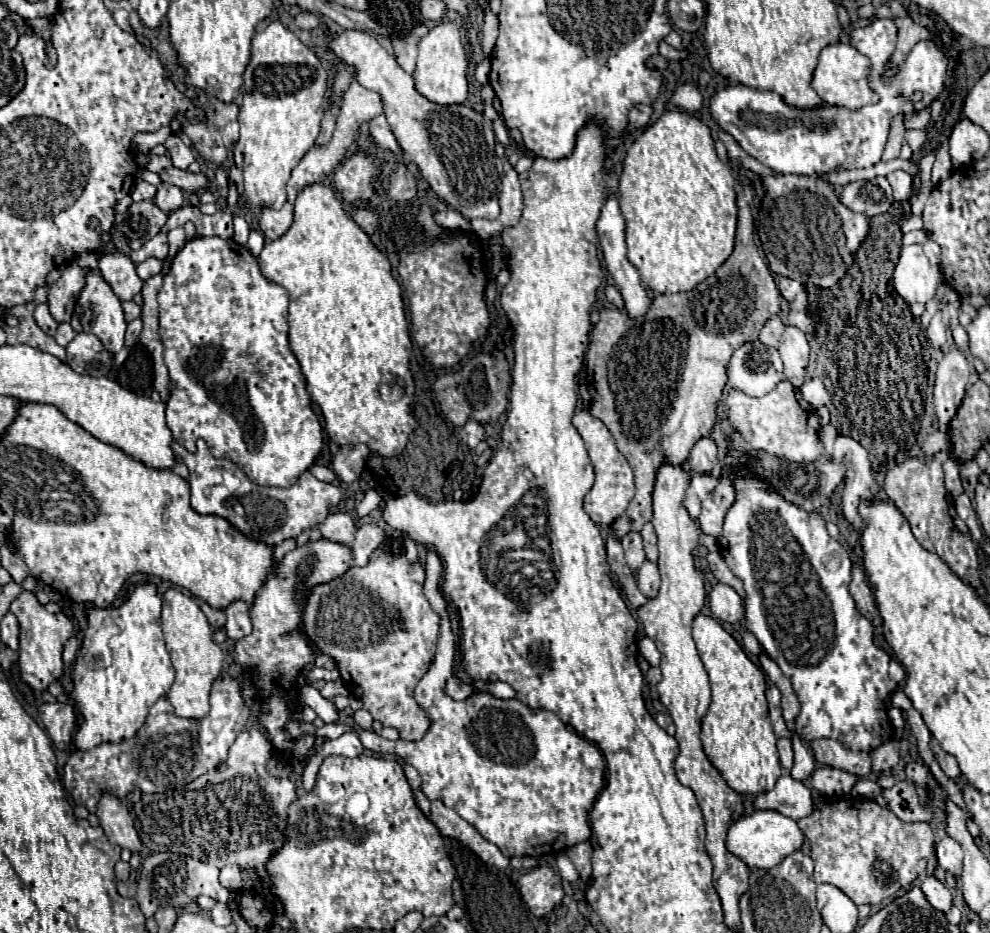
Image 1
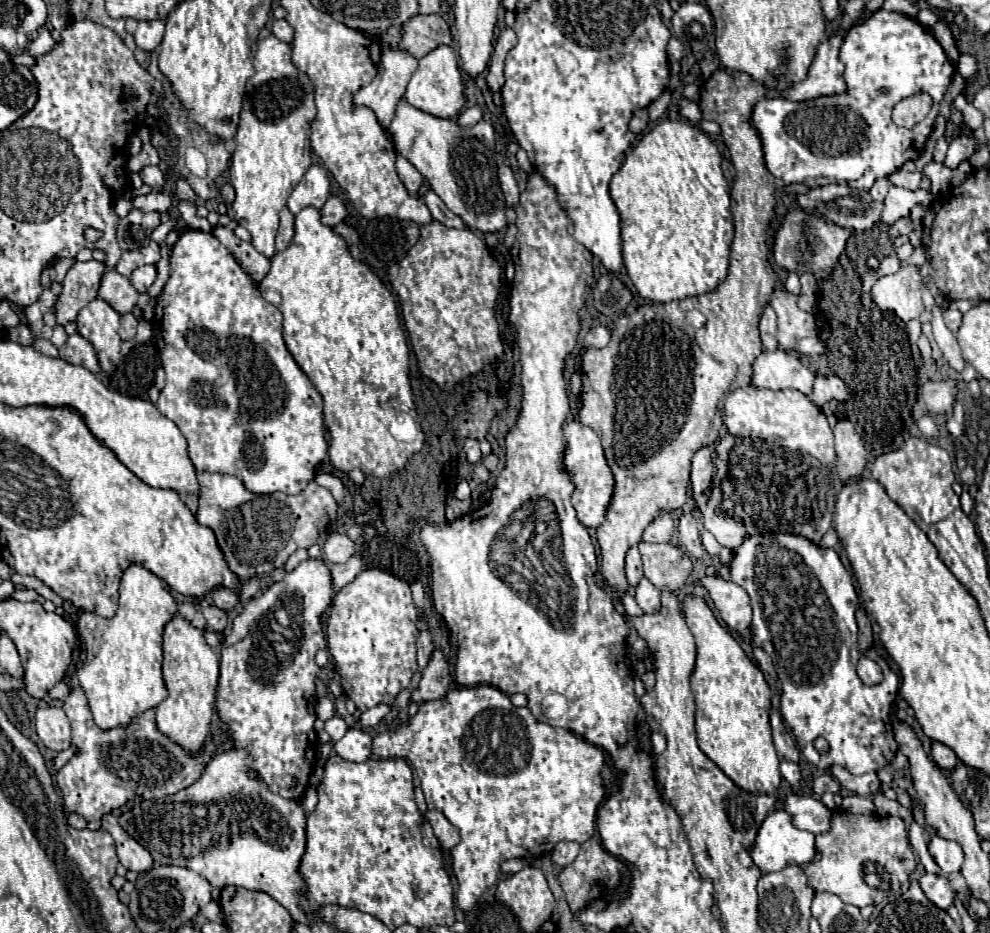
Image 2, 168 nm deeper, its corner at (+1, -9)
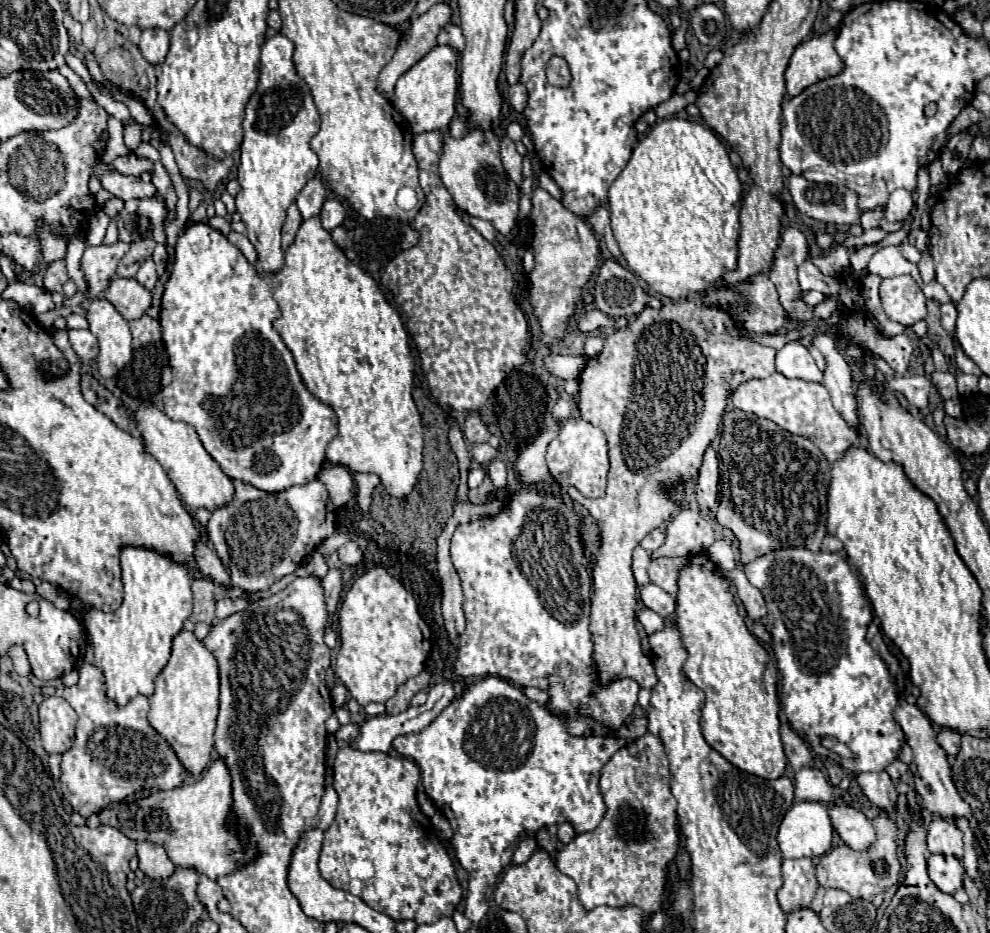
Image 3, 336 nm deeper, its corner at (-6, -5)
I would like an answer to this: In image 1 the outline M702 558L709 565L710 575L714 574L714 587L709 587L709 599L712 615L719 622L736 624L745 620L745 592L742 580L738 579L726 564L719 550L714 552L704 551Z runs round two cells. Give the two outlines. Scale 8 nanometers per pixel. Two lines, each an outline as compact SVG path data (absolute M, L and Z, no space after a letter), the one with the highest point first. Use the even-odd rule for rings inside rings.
M719 550L714 552L704 551L701 556L709 565L710 575L712 576L714 574L714 577L716 577L714 581L730 585L730 587L735 589L738 595L741 595L743 599L745 598L742 580L738 579L738 577L732 573L732 570L728 567L728 564L726 564Z
M714 582L714 587L709 587L707 598L709 599L712 615L719 622L736 624L745 620L745 604L741 595L736 593L733 587L724 583Z

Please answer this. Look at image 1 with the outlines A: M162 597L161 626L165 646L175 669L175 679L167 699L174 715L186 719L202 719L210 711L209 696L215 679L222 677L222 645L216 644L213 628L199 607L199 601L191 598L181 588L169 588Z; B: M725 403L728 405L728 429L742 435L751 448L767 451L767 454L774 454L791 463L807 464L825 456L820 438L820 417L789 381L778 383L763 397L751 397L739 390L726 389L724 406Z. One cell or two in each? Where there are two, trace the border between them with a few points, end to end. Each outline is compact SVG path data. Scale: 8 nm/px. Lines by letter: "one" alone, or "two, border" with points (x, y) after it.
A: one
B: one

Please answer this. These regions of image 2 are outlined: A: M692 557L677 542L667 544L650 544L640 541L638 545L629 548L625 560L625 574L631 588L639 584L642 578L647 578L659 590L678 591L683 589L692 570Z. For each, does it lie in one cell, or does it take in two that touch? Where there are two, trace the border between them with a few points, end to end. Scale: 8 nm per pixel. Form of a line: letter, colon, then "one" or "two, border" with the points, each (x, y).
A: two, border (638, 545), (637, 549), (641, 556), (644, 576)

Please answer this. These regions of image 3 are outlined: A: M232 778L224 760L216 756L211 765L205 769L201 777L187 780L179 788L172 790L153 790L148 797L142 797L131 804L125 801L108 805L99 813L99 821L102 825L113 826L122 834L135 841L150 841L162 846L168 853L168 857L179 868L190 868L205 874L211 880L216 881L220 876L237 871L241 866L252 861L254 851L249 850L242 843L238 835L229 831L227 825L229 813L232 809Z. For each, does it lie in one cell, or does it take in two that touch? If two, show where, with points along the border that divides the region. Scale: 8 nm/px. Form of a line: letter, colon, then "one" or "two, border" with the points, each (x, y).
A: one

